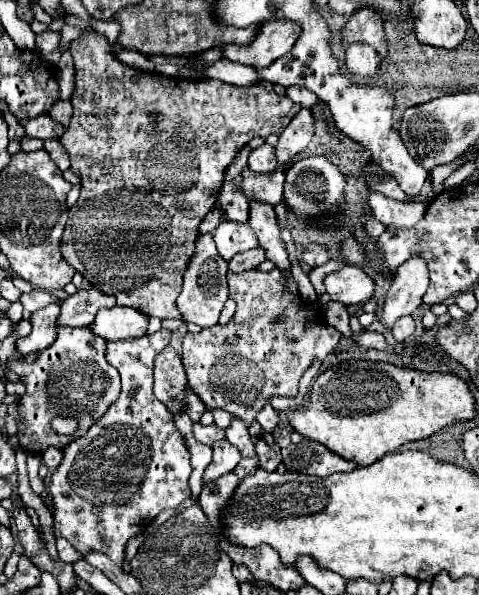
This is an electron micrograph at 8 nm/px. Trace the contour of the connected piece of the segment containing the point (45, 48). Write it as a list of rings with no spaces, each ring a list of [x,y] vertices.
[[[47,30],[43,34],[37,36],[37,48],[43,52],[43,54],[51,54],[59,48],[59,42],[61,42],[61,34],[59,32],[53,32],[53,30]]]

